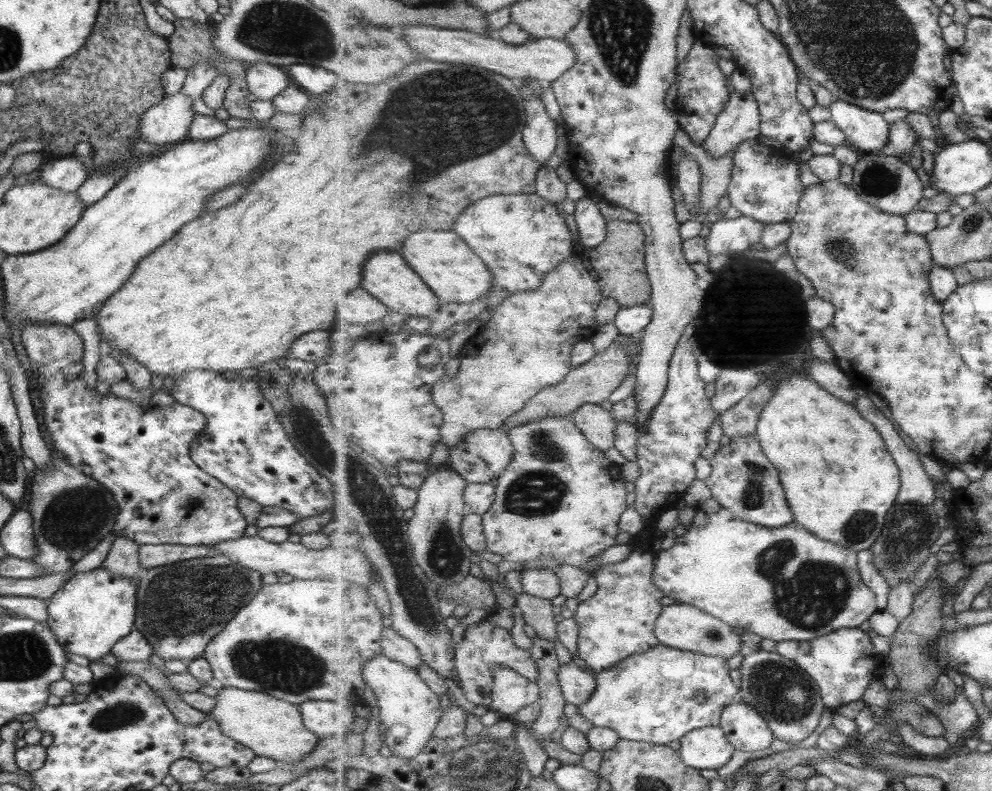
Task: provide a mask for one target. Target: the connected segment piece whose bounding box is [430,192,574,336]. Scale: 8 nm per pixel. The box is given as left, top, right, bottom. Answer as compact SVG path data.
M539 193L496 194L475 201L458 214L454 230L490 267L495 288L485 297L470 303L442 301L433 318L430 334L442 336L457 322L470 322L481 312L499 306L506 298L524 291L537 291L547 273L574 254L571 228L553 203Z

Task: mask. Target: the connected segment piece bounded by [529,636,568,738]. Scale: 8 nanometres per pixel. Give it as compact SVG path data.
M536 636L533 639L533 646L529 649L539 669L538 685L540 686L540 699L538 703L541 707L539 718L533 723L536 738L550 738L561 719L566 718L566 706L568 702L564 697L560 683L559 658L555 652L553 642L547 641L543 637Z

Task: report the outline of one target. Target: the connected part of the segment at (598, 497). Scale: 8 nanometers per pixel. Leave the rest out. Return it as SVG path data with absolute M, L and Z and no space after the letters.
M548 416L507 428L515 454L511 464L498 478L496 500L482 516L487 550L512 563L526 563L537 559L555 559L559 565L590 569L591 576L601 570L593 558L611 546L626 541L619 529L622 515L627 511L627 488L622 465L605 458L603 451L583 434L571 417Z

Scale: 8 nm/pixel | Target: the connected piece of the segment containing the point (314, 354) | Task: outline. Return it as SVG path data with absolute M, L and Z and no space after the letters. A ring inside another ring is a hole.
M314 330L306 332L294 340L289 347L288 356L315 364L333 349L328 332Z

